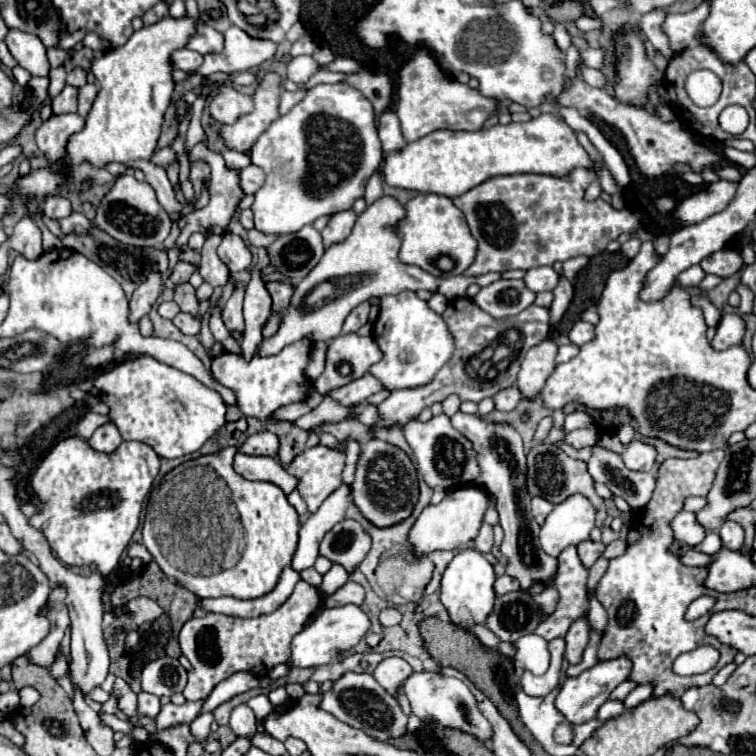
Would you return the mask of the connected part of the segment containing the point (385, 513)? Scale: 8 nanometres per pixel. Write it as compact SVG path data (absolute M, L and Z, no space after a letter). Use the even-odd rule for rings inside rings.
M370 439L362 445L362 453L356 463L356 477L350 485L350 495L362 515L376 527L398 523L412 513L412 507L418 499L416 467L400 447L390 445L382 439Z

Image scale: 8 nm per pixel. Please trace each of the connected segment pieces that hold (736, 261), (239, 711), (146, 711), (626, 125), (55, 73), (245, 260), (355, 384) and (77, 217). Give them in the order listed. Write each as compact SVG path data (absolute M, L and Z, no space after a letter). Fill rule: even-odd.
M734 249L716 251L714 255L702 259L702 263L700 263L704 273L712 273L712 275L718 275L722 279L732 277L734 273L738 273L742 269L742 265L744 265L744 261L742 261L740 253L734 251Z
M238 705L230 715L230 729L238 737L252 739L256 735L256 717L248 705Z
M138 693L138 715L140 717L150 717L154 719L160 711L160 699L150 693Z
M572 79L572 83L566 87L566 91L558 97L558 103L564 105L564 107L588 109L590 113L598 115L602 121L606 121L610 125L616 125L624 133L624 137L628 139L630 153L634 155L636 165L640 167L640 171L646 177L660 177L664 173L670 173L674 163L688 163L694 171L702 171L704 167L710 169L720 159L720 155L716 155L710 149L698 145L692 139L690 131L686 129L686 125L682 121L676 119L672 123L662 123L652 111L648 111L644 107L638 107L638 105L622 103L622 101L614 99L612 95L608 95L606 91L586 85L584 81Z
M56 67L56 69L52 69L52 71L48 73L48 79L50 79L48 97L52 99L52 97L56 97L56 95L64 89L64 85L66 85L66 71L64 71L64 67Z
M224 233L222 243L218 245L218 257L228 265L232 273L244 271L252 265L252 253L244 239L234 233Z
M366 373L364 377L360 379L354 379L352 383L344 385L344 387L338 387L334 391L330 391L330 395L334 399L338 399L342 405L356 405L356 403L362 403L364 399L368 399L370 395L382 391L382 383L380 379L376 379L374 375Z
M72 213L70 217L60 219L58 223L64 233L76 233L76 235L88 235L94 229L92 221L88 217L84 217L82 213Z

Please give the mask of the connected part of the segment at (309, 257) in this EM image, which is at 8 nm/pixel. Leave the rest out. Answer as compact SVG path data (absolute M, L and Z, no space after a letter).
M304 225L296 233L278 237L270 247L270 263L288 279L292 285L302 281L320 261L324 253L322 235L312 227Z

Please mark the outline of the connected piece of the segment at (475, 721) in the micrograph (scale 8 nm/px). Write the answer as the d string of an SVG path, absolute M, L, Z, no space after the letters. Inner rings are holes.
M420 671L420 673L412 673L406 683L404 683L404 693L412 705L412 713L420 719L436 719L442 727L452 727L452 729L462 729L466 733L476 735L480 741L486 743L486 739L490 737L490 723L486 723L486 719L482 719L482 713L478 711L476 703L474 703L474 695L470 693L470 689L454 677L446 677L442 673L428 673L428 671Z

